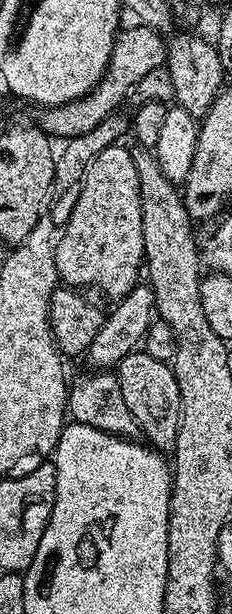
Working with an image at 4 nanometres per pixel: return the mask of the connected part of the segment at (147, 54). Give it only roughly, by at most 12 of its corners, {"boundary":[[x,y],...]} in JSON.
{"boundary":[[141,24],[117,33],[94,91],[43,109],[55,139],[90,132],[138,81],[167,61],[161,33]]}

